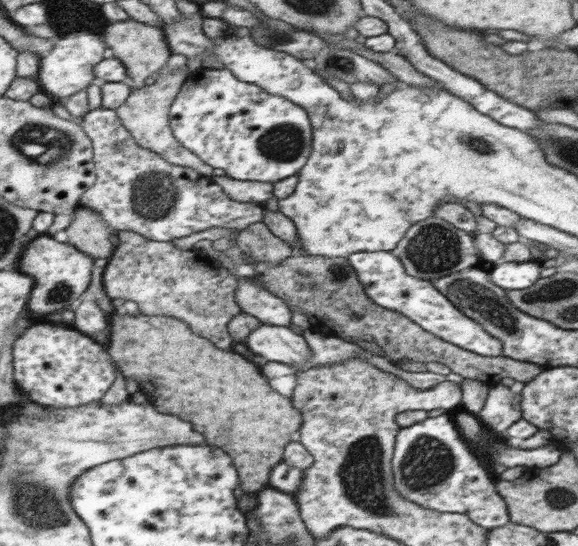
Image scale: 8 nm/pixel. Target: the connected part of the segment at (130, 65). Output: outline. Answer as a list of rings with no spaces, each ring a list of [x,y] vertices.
[[[124,20],[110,22],[112,25],[106,27],[106,45],[110,45],[112,57],[119,59],[125,67],[128,85],[130,90],[135,90],[144,86],[144,79],[152,76],[160,71],[166,63],[170,54],[169,45],[165,40],[165,35],[162,30],[157,27],[152,27],[134,20]]]

